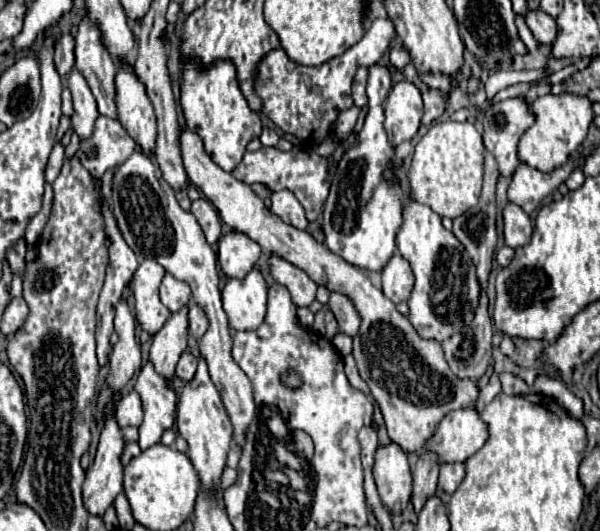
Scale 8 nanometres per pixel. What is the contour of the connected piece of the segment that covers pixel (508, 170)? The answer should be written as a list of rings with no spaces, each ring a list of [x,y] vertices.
[[[509,98],[489,106],[483,114],[483,142],[499,164],[499,174],[509,178],[519,166],[517,144],[521,134],[533,124],[529,104]]]

